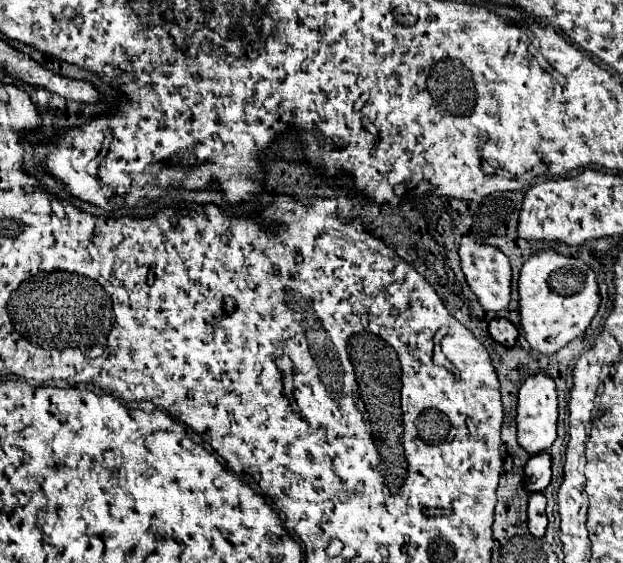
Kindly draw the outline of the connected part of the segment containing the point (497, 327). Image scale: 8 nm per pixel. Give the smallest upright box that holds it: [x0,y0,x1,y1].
[488,318,518,346]

